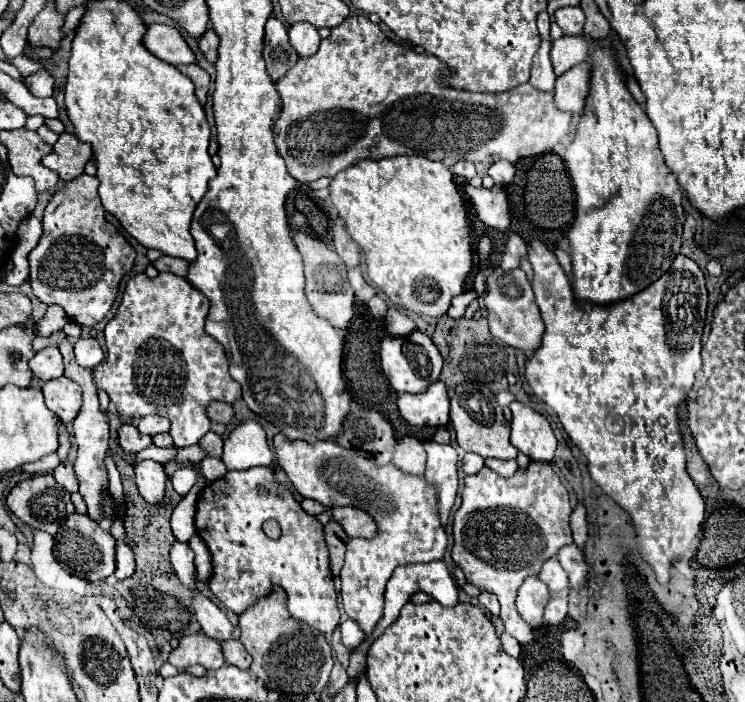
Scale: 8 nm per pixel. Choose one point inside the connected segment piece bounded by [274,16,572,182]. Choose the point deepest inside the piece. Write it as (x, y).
(360, 96)

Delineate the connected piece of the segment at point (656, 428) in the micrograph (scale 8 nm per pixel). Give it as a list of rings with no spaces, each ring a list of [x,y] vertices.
[[[532,242],[528,246],[528,260],[534,268],[534,294],[536,294],[536,304],[542,312],[542,320],[546,324],[544,330],[544,338],[542,338],[542,346],[534,352],[534,356],[526,362],[526,378],[530,388],[534,390],[534,394],[546,402],[560,418],[564,430],[568,432],[568,436],[572,438],[572,442],[580,448],[580,452],[586,456],[588,460],[588,470],[592,480],[622,508],[628,512],[632,526],[636,530],[636,538],[638,538],[638,552],[642,556],[642,560],[654,570],[656,580],[660,584],[666,584],[670,580],[670,568],[676,560],[680,560],[684,554],[691,550],[691,544],[694,544],[694,538],[701,536],[702,524],[704,524],[704,498],[698,492],[698,488],[694,486],[692,478],[686,472],[686,452],[684,452],[684,440],[680,434],[680,424],[678,424],[678,406],[686,400],[692,384],[694,384],[694,374],[702,368],[702,358],[700,358],[700,340],[702,340],[702,328],[704,328],[704,318],[706,318],[706,286],[704,286],[704,272],[698,268],[698,264],[694,260],[690,260],[684,254],[678,254],[674,258],[672,268],[660,276],[658,282],[650,284],[646,290],[638,292],[636,296],[624,300],[624,302],[616,302],[610,306],[596,306],[590,302],[580,302],[574,304],[574,294],[572,294],[572,286],[570,280],[566,278],[564,270],[560,268],[556,256],[546,248],[546,244],[542,242]]]

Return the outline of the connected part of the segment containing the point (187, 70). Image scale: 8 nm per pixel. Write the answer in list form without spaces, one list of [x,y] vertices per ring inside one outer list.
[[[180,64],[180,66],[176,66],[176,68],[194,82],[194,86],[196,86],[196,96],[198,96],[198,100],[204,104],[204,102],[206,102],[208,84],[210,84],[210,76],[208,76],[198,64]]]

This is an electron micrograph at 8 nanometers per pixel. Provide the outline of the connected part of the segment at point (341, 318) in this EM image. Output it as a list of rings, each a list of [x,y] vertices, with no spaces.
[[[294,230],[292,232],[294,244],[298,248],[298,252],[302,254],[304,260],[304,274],[306,274],[306,298],[308,302],[314,306],[314,312],[326,320],[330,320],[330,324],[340,330],[340,334],[346,332],[346,326],[354,314],[354,292],[350,288],[350,282],[346,278],[346,266],[340,260],[340,256],[336,254],[336,250],[332,246],[328,246],[326,242],[310,236],[304,230]]]

